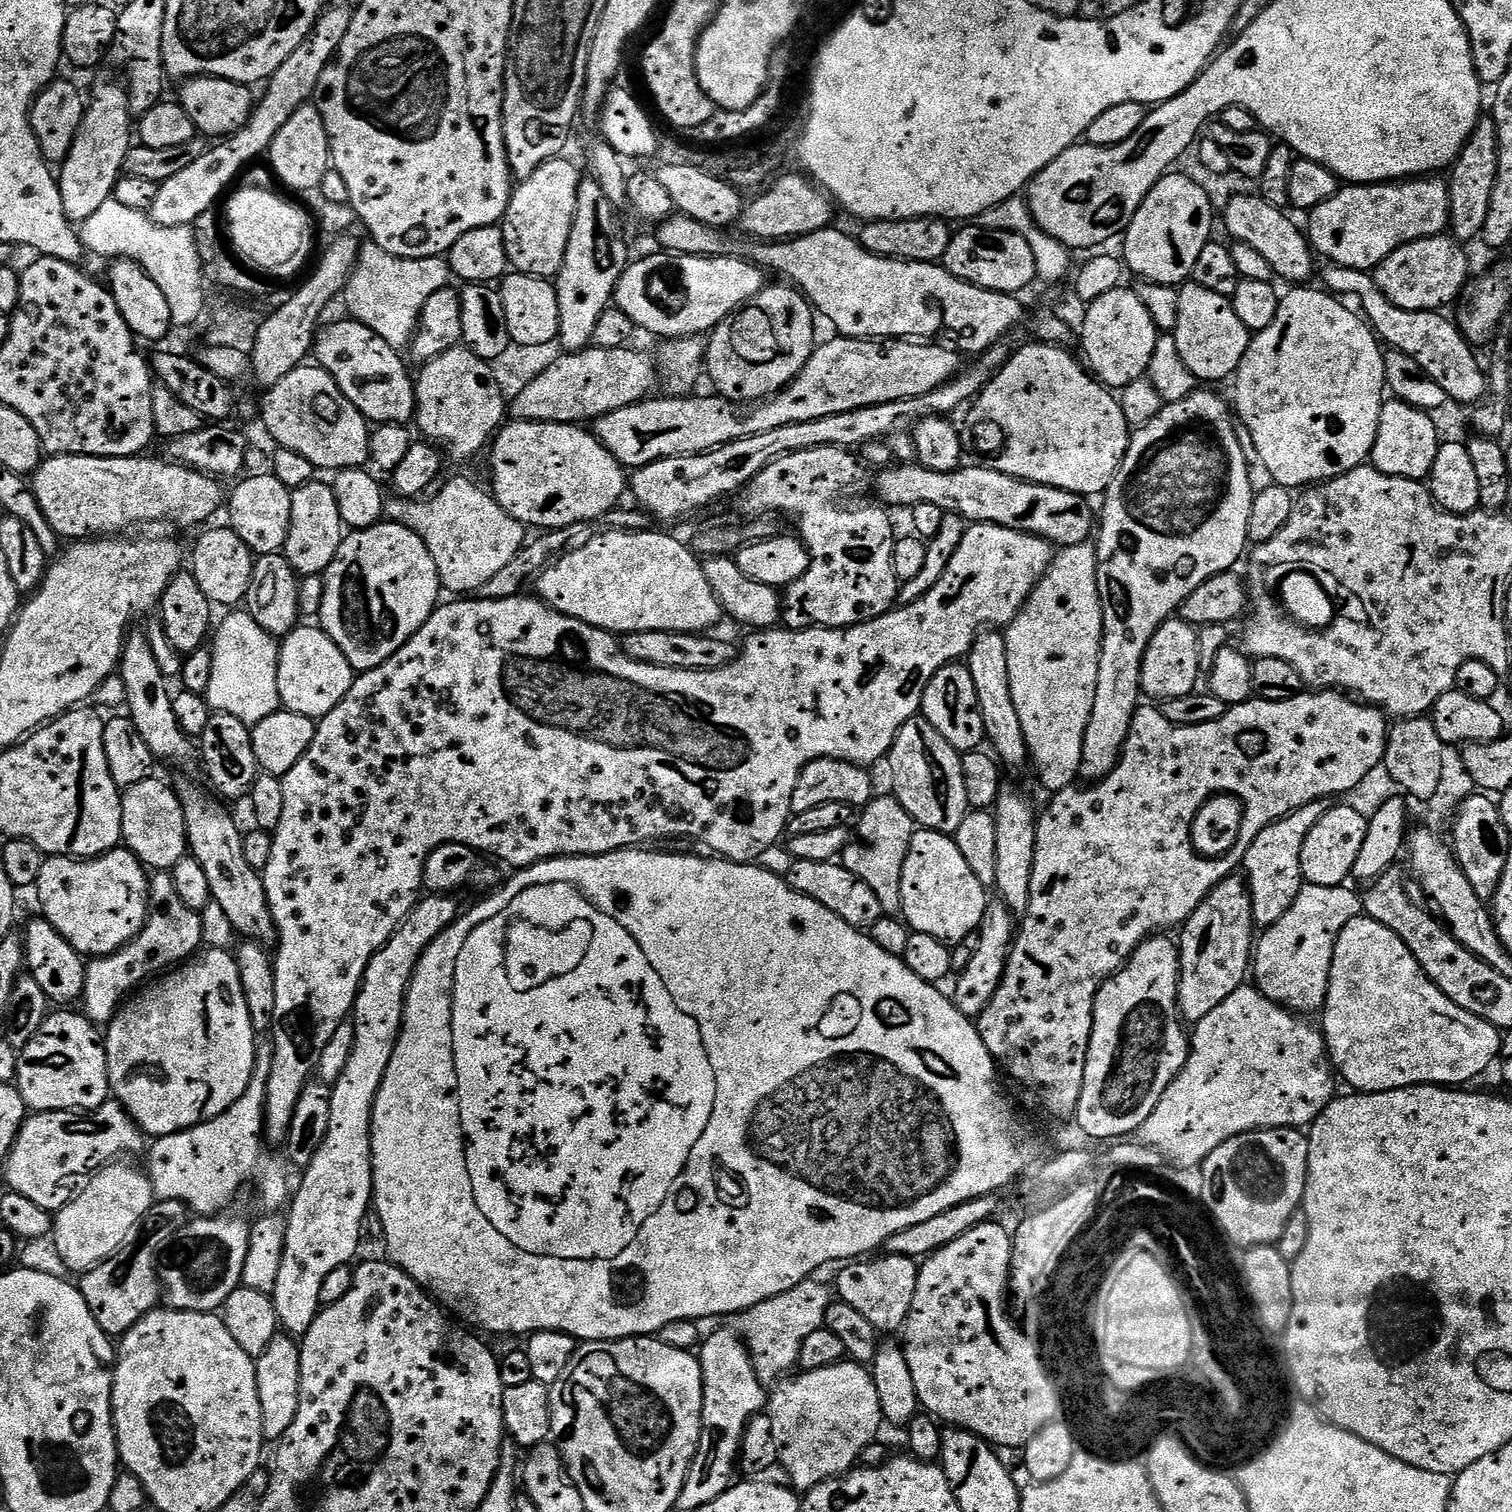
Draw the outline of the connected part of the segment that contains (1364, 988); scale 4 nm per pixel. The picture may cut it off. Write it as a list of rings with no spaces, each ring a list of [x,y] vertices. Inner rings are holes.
[[[1366,914],[1350,918],[1338,934],[1323,1016],[1322,1031],[1324,1043],[1328,1045],[1328,1059],[1339,1079],[1343,1083],[1345,1080],[1352,1087],[1349,1089],[1357,1093],[1398,1090],[1415,1084],[1468,1086],[1492,1063],[1493,1067],[1502,1052],[1501,1029],[1486,1022],[1486,1018],[1478,1018],[1478,1014],[1470,1014],[1470,1010],[1462,1010],[1458,1002],[1450,1002],[1424,973],[1406,942],[1402,942],[1394,930]]]

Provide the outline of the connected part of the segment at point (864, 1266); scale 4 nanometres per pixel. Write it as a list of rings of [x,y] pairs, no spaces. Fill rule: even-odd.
[[[880,1255],[845,1263],[841,1267],[844,1269],[836,1276],[834,1288],[839,1299],[854,1306],[854,1310],[858,1310],[858,1314],[862,1314],[866,1322],[873,1324],[877,1332],[899,1333],[910,1314],[910,1302],[914,1302],[914,1286],[918,1286],[920,1270],[913,1257]],[[876,1258],[877,1260],[872,1260]]]

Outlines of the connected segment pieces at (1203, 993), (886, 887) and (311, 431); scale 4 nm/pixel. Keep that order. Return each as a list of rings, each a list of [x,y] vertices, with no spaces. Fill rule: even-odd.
[[[1233,874],[1226,877],[1190,914],[1190,918],[1178,932],[1178,947],[1180,950],[1180,981],[1178,982],[1178,1002],[1180,1015],[1189,1025],[1195,1026],[1199,1020],[1206,1018],[1214,1006],[1222,1006],[1234,990],[1245,987],[1250,976],[1250,965],[1254,959],[1254,925],[1252,922],[1252,891],[1243,875]]]
[[[877,795],[864,805],[854,824],[854,835],[842,853],[842,863],[850,874],[862,878],[882,905],[885,916],[900,916],[902,906],[902,866],[908,857],[910,842],[918,825],[896,799],[895,795]],[[860,820],[860,821],[859,821]],[[856,828],[856,832],[855,832]]]
[[[301,366],[295,368],[292,373],[286,374],[276,385],[269,387],[264,392],[264,401],[260,404],[260,416],[264,419],[264,428],[277,441],[279,447],[289,448],[302,458],[306,458],[317,470],[332,468],[331,470],[343,470],[345,468],[364,468],[369,463],[368,438],[370,424],[346,398],[342,390],[337,386],[335,378],[321,366]]]

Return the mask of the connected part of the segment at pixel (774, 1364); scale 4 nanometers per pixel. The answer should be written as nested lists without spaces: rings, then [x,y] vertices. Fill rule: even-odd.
[[[809,1278],[798,1282],[796,1288],[786,1290],[786,1294],[778,1294],[766,1302],[758,1302],[758,1306],[739,1313],[738,1335],[748,1347],[759,1380],[779,1381],[785,1374],[793,1371],[792,1367],[794,1369],[797,1367],[802,1342],[806,1342],[806,1337],[812,1329],[824,1327],[826,1310],[834,1303],[833,1289],[829,1285],[828,1288],[820,1278]],[[783,1372],[788,1373],[783,1374]]]

